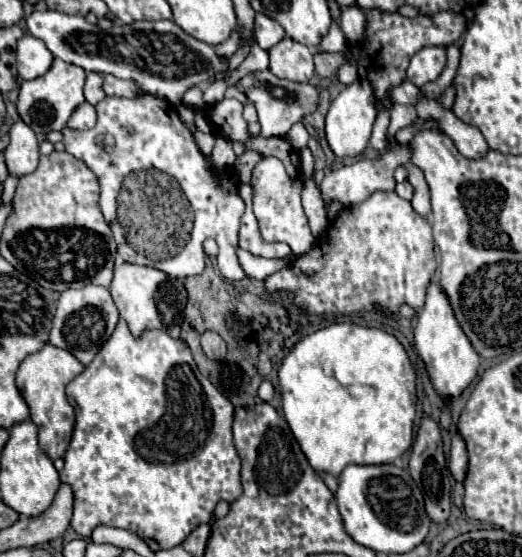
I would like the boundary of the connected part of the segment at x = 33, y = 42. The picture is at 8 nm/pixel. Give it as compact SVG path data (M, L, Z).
M23 35L17 43L17 71L19 77L29 81L45 75L53 63L51 51L41 39L33 35Z

